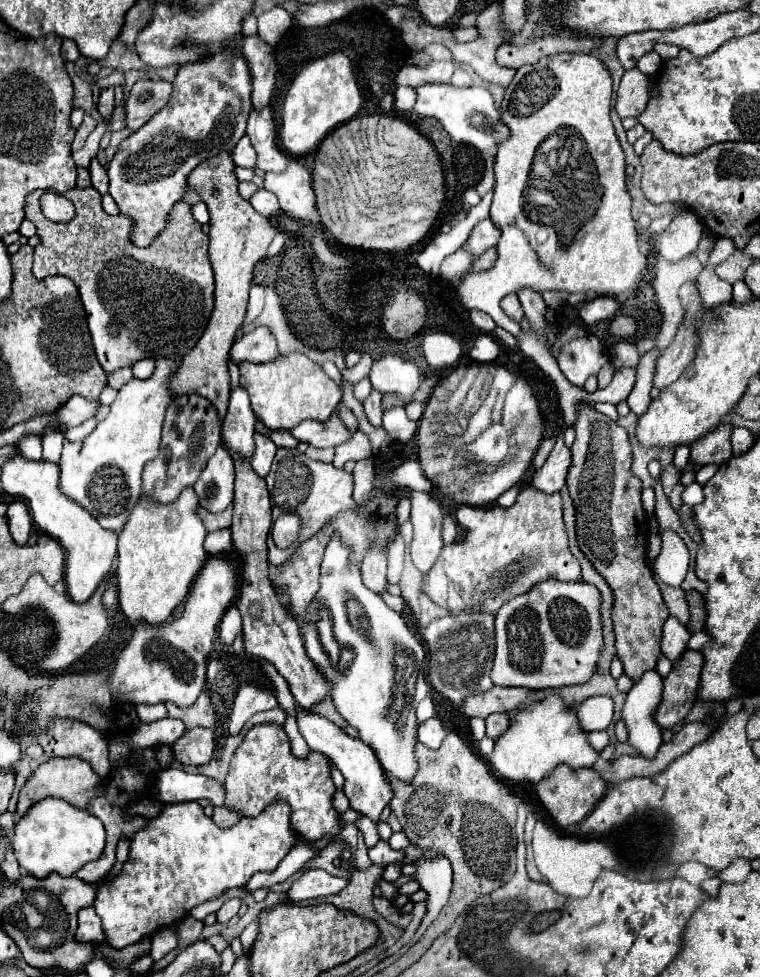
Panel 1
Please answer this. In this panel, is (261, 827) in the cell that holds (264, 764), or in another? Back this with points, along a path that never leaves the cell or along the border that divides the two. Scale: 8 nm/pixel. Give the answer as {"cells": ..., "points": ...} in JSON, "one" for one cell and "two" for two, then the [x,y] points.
{"cells":"two","points":[[244,817],[257,818],[268,806],[277,801],[282,801],[290,807],[290,826],[299,837]]}

